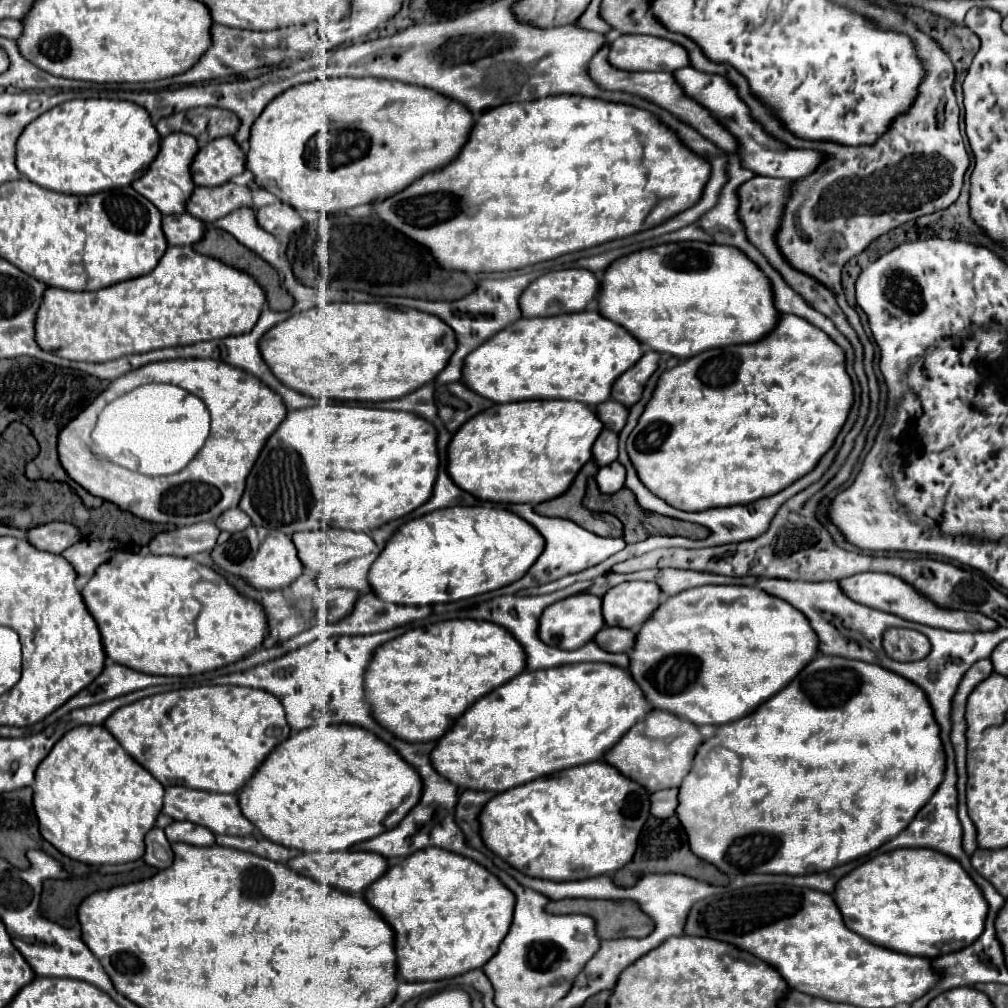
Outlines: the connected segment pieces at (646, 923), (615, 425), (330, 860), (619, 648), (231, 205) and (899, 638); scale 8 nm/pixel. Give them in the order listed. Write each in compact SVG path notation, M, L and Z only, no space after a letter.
M561 899L549 901L547 913L581 913L595 919L599 939L645 937L653 931L653 921L637 907L637 903L623 901L595 901L595 899Z
M613 399L597 405L595 413L597 413L599 421L603 423L603 427L613 429L615 433L619 433L625 427L625 421L627 421L627 415L629 415L625 405L617 405L617 401L613 401Z
M333 851L333 853L303 853L295 859L289 859L287 865L301 873L303 877L315 879L323 885L341 889L341 891L365 891L373 881L377 881L387 871L387 861L379 853L363 851Z
M603 627L593 639L603 651L609 653L629 653L635 643L635 635L629 629L621 627Z
M225 183L219 187L195 187L191 197L187 199L185 209L203 223L213 223L243 205L253 207L249 189Z
M895 627L883 633L882 647L888 657L900 662L921 660L931 651L931 643L923 633Z

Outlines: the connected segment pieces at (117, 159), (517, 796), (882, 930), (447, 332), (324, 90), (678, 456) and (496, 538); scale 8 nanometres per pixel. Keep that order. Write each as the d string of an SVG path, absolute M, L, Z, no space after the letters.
M73 99L45 111L23 129L17 141L15 165L19 173L39 187L93 195L117 187L127 187L159 153L161 137L149 113L131 101L119 99Z
M605 761L585 763L535 779L531 783L513 787L495 795L479 815L481 839L485 845L505 859L517 871L549 879L569 881L597 875L613 875L627 865L637 849L637 835L649 817L649 791L639 783L623 777Z
M893 849L889 853L881 853L845 875L837 883L833 899L843 915L845 925L853 933L879 947L927 959L935 959L971 945L981 935L987 915L987 901L981 889L965 873L959 861L933 849Z
M329 303L317 305L307 311L277 323L259 341L261 357L269 365L271 373L289 389L305 393L315 399L339 399L339 401L389 401L405 397L421 385L433 381L447 365L457 343L453 329L437 315L417 309L395 311L381 303Z
M337 77L337 79L321 79L321 81L311 81L311 83L301 83L297 87L287 89L285 93L277 95L257 117L253 123L253 133L249 135L249 149L247 149L247 163L245 167L255 175L255 183L279 197L283 203L291 205L293 209L313 209L319 213L335 213L343 209L351 209L357 205L367 205L379 199L385 199L389 195L399 193L407 185L411 185L417 177L441 169L445 163L453 161L461 147L465 145L469 131L473 127L473 115L459 105L457 101L451 101L449 97L443 97L439 93L433 93L431 89L417 87L417 85L405 85L401 81L389 81L389 79L353 79L353 77Z
M779 315L777 327L769 335L765 335L763 339L759 339L755 343L729 345L729 347L723 347L723 349L709 349L709 351L703 351L703 353L675 365L673 369L667 369L659 377L657 387L655 387L649 403L645 405L645 411L639 417L637 427L631 431L631 435L627 439L627 453L629 453L629 459L635 467L635 471L637 471L637 477L641 477L641 483L649 491L653 491L653 495L661 497L665 503L673 505L675 509L703 511L703 509L709 509L709 507L745 505L745 503L757 501L757 497L763 499L763 497L775 495L781 489L789 487L799 477L803 477L805 473L809 473L817 465L817 461L827 453L827 449L833 445L843 423L847 421L851 405L853 405L853 385L851 385L851 379L845 371L843 349L837 347L835 341L825 337L825 333L821 333L821 329L809 325L801 317Z
M445 507L403 523L373 561L367 581L385 603L435 605L475 597L521 579L543 551L541 535L521 517L493 507Z

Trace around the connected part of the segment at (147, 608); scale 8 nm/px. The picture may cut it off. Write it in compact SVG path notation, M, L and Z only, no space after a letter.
M144 552L115 553L81 591L83 601L93 615L107 657L129 669L149 675L189 677L213 671L243 659L265 639L265 611L253 599L239 595L223 575L193 559Z

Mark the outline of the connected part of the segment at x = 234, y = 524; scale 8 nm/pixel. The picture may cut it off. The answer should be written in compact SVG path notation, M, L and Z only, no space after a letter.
M227 509L223 515L219 515L219 519L215 521L215 525L221 529L221 531L229 531L229 533L235 533L235 531L241 531L245 529L247 525L251 523L249 515L243 513L241 509Z

